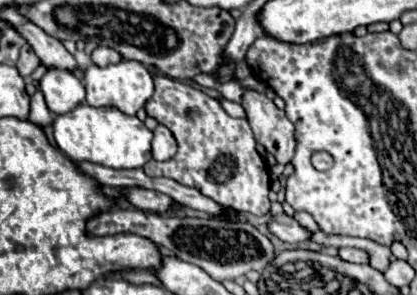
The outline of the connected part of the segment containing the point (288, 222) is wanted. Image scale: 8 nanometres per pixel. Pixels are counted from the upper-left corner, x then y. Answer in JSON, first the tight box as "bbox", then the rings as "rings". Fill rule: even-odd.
{"bbox":[271,212,311,243],"rings":[[[284,212],[279,215],[272,216],[271,231],[275,233],[279,239],[287,241],[287,243],[301,243],[301,241],[311,241],[311,233],[305,231],[293,217],[286,215]]]}

